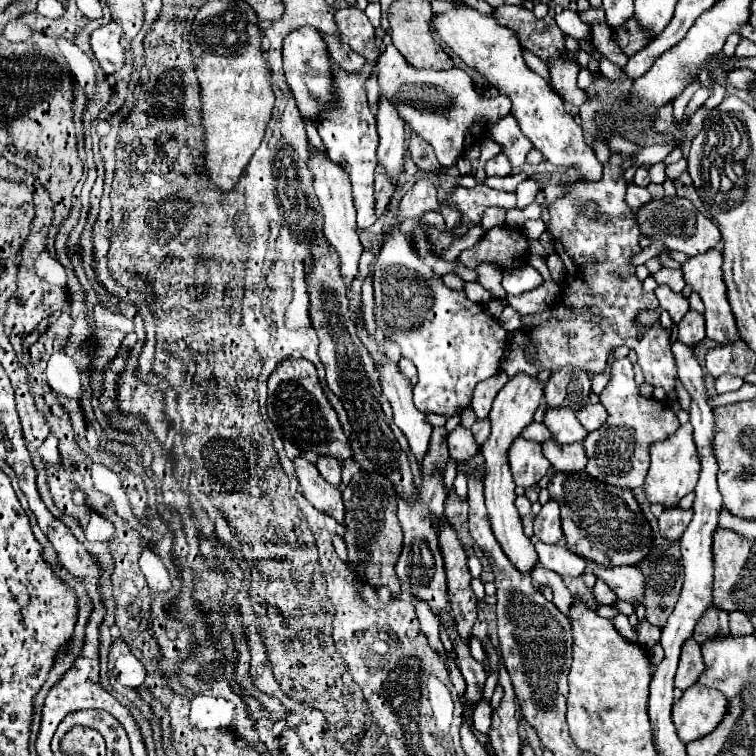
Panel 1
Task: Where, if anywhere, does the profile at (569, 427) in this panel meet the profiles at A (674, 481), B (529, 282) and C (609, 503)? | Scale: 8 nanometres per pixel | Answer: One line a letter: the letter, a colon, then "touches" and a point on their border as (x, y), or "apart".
A: apart
B: apart
C: apart

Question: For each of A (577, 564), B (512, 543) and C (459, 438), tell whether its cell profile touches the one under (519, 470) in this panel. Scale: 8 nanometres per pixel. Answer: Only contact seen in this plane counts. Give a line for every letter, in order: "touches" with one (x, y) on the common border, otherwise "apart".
A: apart
B: touches (508, 461)
C: apart

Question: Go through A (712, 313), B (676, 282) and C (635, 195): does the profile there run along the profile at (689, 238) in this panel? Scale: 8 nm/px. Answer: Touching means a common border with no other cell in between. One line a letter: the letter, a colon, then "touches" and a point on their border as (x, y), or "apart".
A: touches (706, 251)
B: apart
C: touches (643, 205)

